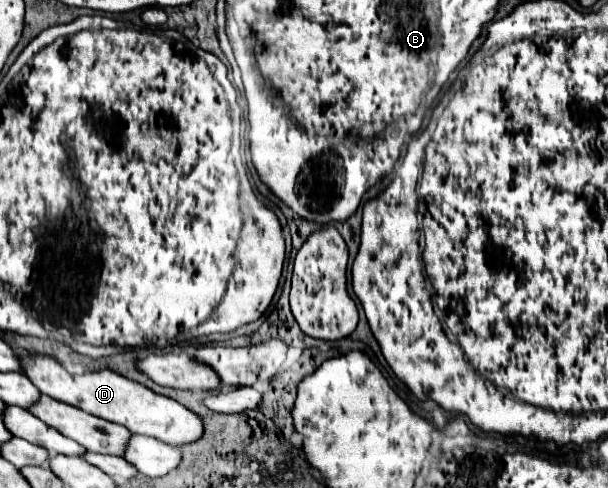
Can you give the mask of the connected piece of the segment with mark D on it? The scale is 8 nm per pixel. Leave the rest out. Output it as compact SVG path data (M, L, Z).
M29 353L29 355L17 355L21 363L25 363L25 375L29 381L45 395L81 407L83 411L89 411L91 415L101 415L103 419L109 419L111 423L121 423L123 427L129 427L129 431L137 435L147 435L161 439L169 445L183 445L193 443L203 435L201 419L179 405L173 399L167 399L163 395L153 393L145 385L139 385L135 381L129 381L109 369L85 373L85 375L71 375L55 357L43 355L43 353Z

